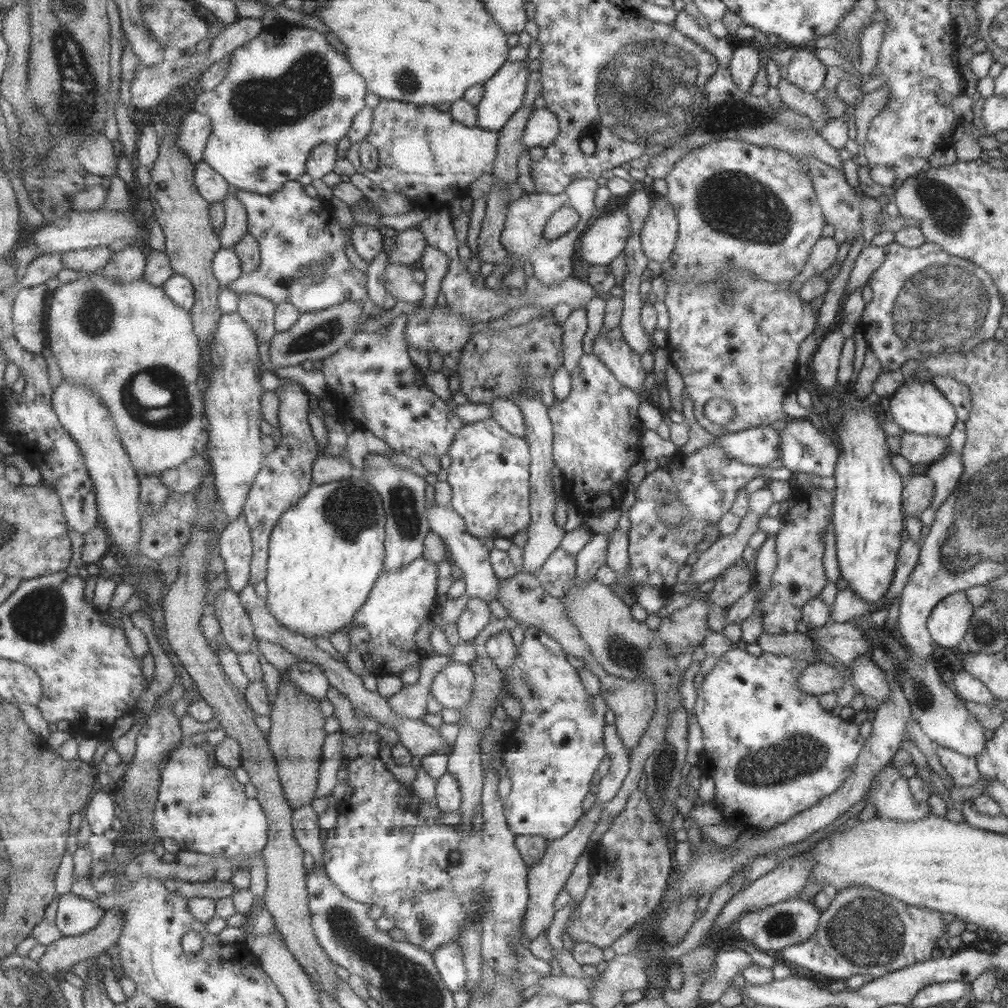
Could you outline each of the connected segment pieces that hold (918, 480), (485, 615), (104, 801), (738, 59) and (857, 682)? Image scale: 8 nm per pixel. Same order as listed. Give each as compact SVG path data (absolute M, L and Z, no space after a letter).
M925 472L909 478L904 482L901 494L903 516L919 516L925 508L929 507L933 493L934 483L926 476Z
M472 598L468 608L465 609L456 623L464 642L472 644L473 639L479 636L479 632L491 622L491 618L494 617L491 608L489 608L489 603L480 598Z
M99 788L86 808L85 818L90 824L92 833L103 836L102 834L113 827L117 816L117 804L115 804L113 791L107 792Z
M748 45L737 47L732 50L728 67L735 86L748 92L759 70L759 54L755 48Z
M865 655L853 659L850 681L856 693L872 696L877 702L885 701L889 695L889 684L885 673Z

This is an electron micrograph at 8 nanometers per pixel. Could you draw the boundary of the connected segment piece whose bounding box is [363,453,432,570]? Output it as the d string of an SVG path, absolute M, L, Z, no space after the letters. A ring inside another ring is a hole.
M371 453L363 459L365 480L382 494L386 510L386 570L401 570L403 566L415 561L415 558L423 557L427 535L432 531L425 502L425 478L395 465L397 463L394 464L387 455Z

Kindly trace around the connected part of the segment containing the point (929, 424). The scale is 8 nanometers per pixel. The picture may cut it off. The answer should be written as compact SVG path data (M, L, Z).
M909 376L889 399L889 417L905 432L920 435L949 436L956 420L953 406L935 389L931 382Z

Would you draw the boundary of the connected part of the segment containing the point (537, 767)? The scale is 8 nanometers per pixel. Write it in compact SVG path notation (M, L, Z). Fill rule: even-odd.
M529 626L525 641L518 650L515 665L503 669L504 680L509 682L509 694L518 699L523 708L522 716L516 721L516 728L513 729L513 738L517 742L511 744L511 748L504 752L503 763L512 781L512 788L505 803L506 818L511 831L516 835L543 836L548 842L553 842L571 833L578 823L579 816L583 814L581 800L585 798L591 786L591 776L595 774L599 760L605 756L605 740L601 740L601 734L604 731L603 714L607 712L607 705L601 695L591 696L585 691L577 669L569 662L569 653L563 649L563 644L547 631ZM563 718L574 721L576 730L568 741L557 744L551 738L551 728L555 722L561 722Z

